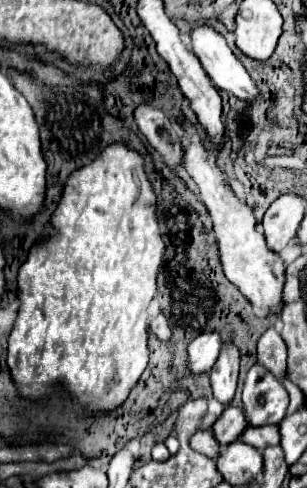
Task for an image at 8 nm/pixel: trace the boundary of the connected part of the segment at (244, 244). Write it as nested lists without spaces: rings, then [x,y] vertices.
[[[184,123],[184,133],[190,139],[190,145],[184,151],[184,169],[190,173],[194,179],[196,187],[200,189],[202,201],[208,207],[208,213],[214,223],[214,233],[220,245],[220,261],[224,267],[226,277],[240,289],[240,293],[258,309],[264,309],[266,313],[272,313],[272,307],[280,305],[282,307],[282,289],[286,281],[286,267],[278,253],[272,253],[266,247],[264,235],[256,227],[256,219],[230,189],[226,175],[222,169],[216,165],[216,159],[212,159],[210,147],[200,143],[198,129]]]

